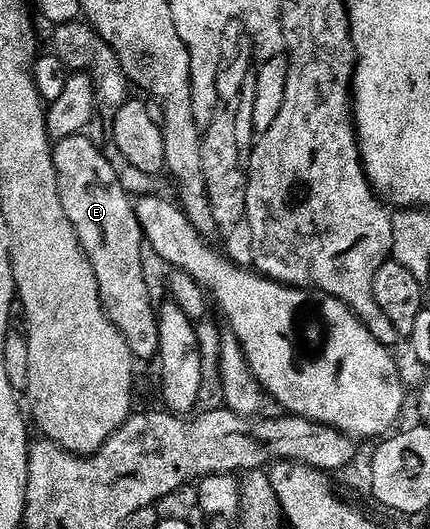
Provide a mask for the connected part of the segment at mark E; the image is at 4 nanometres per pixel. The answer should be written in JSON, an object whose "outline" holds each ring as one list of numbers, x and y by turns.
{"outline":[[82,134,56,141,53,165,59,182,59,198,95,270,101,302,110,322,123,334,133,357,138,361,156,361,161,351,160,326,143,280,145,236,133,209,134,201,123,190,119,178,115,178,115,170,111,170,111,162,107,162,104,151,96,148,87,137]]}

